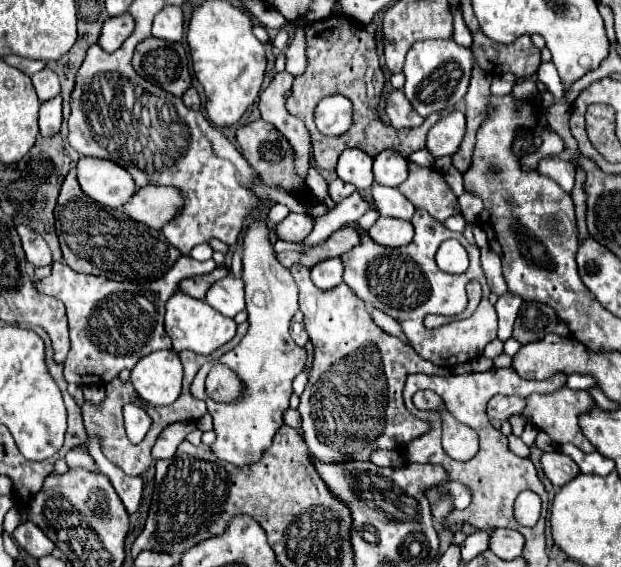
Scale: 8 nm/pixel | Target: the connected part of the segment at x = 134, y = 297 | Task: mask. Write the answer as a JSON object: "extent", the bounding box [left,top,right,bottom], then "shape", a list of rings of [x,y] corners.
{"extent":[35,256,215,384],"shape":[[[181,256],[175,262],[175,268],[167,272],[167,276],[147,284],[133,284],[109,280],[103,276],[79,274],[63,262],[53,262],[51,274],[39,280],[35,288],[61,300],[67,308],[71,350],[63,366],[69,384],[107,384],[121,370],[131,370],[143,356],[155,350],[171,348],[171,338],[163,328],[163,314],[167,298],[175,294],[175,282],[199,274],[209,274],[215,270],[215,266],[215,260],[197,262],[191,256]]]}

